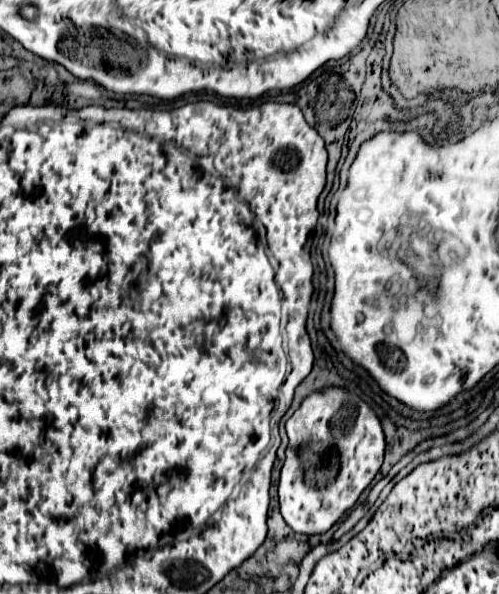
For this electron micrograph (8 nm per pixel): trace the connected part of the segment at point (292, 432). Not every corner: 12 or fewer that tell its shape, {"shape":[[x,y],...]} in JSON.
{"shape":[[343,389],[285,423],[279,509],[329,531],[375,479],[373,409]]}

